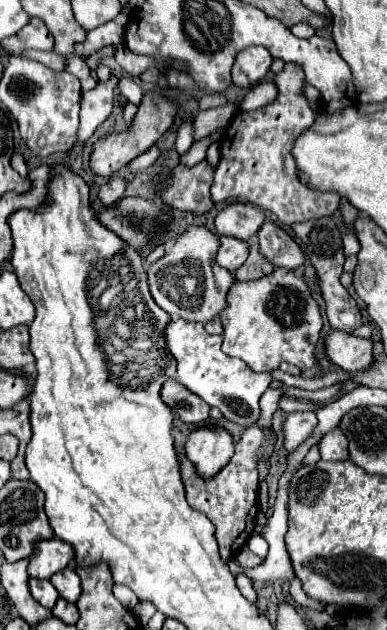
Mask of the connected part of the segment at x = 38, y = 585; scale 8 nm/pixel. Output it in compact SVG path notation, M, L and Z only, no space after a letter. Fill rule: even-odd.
M30 578L28 586L30 586L30 594L32 594L32 598L34 598L38 604L42 604L44 608L52 608L52 606L56 604L56 600L60 598L58 592L56 592L56 588L50 584L50 580Z

